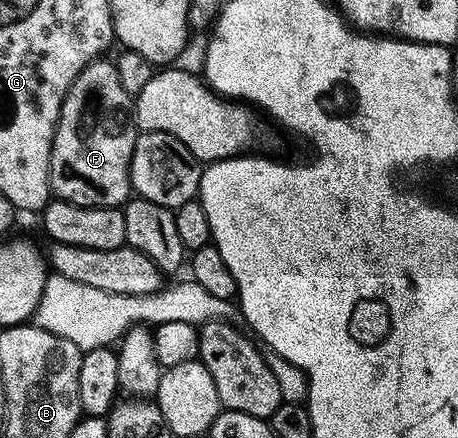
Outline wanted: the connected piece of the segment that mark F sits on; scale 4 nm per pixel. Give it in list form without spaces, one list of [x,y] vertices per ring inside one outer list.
[[[101,56],[96,58],[70,84],[60,106],[60,119],[56,122],[56,135],[52,141],[50,172],[48,185],[51,193],[59,201],[72,202],[76,206],[123,207],[133,193],[132,189],[132,153],[136,143],[137,128],[134,117],[133,95],[122,88],[122,79],[118,76],[115,61]]]

